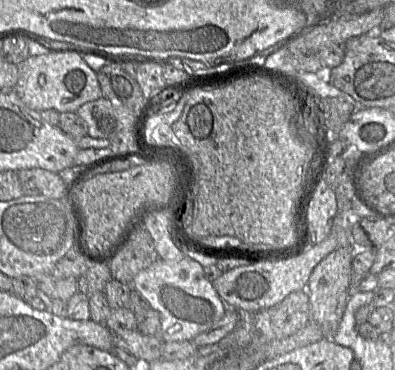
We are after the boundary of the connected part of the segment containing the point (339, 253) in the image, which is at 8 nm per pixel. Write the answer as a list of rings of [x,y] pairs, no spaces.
[[[342,247],[324,258],[313,270],[306,291],[311,305],[311,322],[315,322],[324,332],[324,338],[336,334],[351,296],[351,274],[354,247]]]

